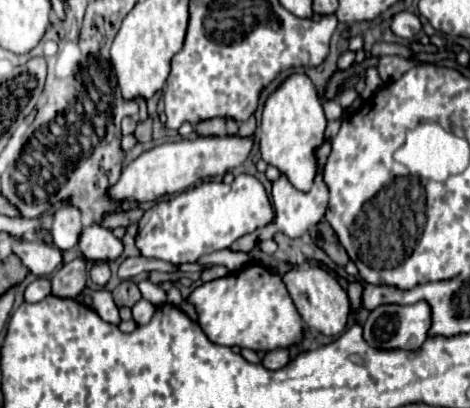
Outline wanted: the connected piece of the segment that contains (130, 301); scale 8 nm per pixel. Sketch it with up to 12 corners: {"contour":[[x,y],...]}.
{"contour":[[122,283],[112,291],[118,307],[132,307],[142,299],[136,283]]}

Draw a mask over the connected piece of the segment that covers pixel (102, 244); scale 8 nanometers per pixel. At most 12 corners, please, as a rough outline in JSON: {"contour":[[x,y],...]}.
{"contour":[[102,225],[82,231],[80,251],[90,261],[118,261],[124,245]]}

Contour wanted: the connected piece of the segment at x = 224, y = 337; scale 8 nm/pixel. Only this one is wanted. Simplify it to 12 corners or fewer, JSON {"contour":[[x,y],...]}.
{"contour":[[262,265],[186,299],[210,341],[272,351],[302,319]]}

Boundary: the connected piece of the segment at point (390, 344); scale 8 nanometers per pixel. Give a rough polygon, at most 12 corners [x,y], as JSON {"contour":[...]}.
{"contour":[[378,305],[364,321],[370,347],[420,349],[430,305]]}

